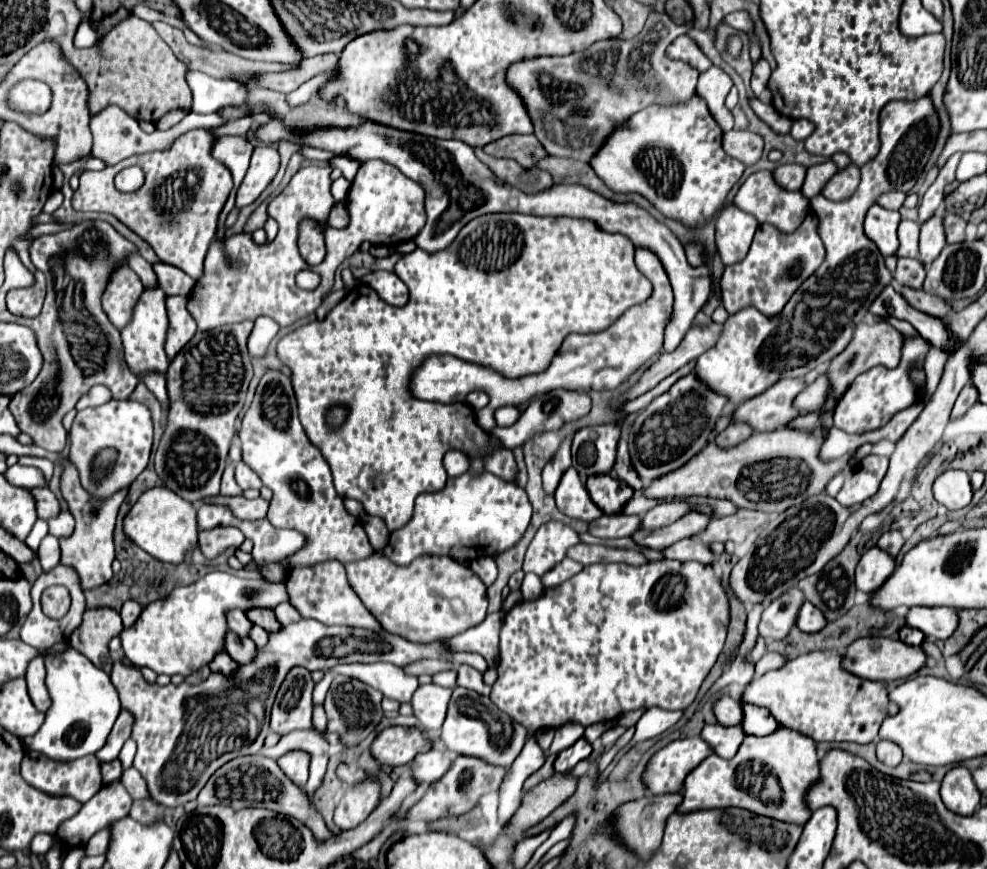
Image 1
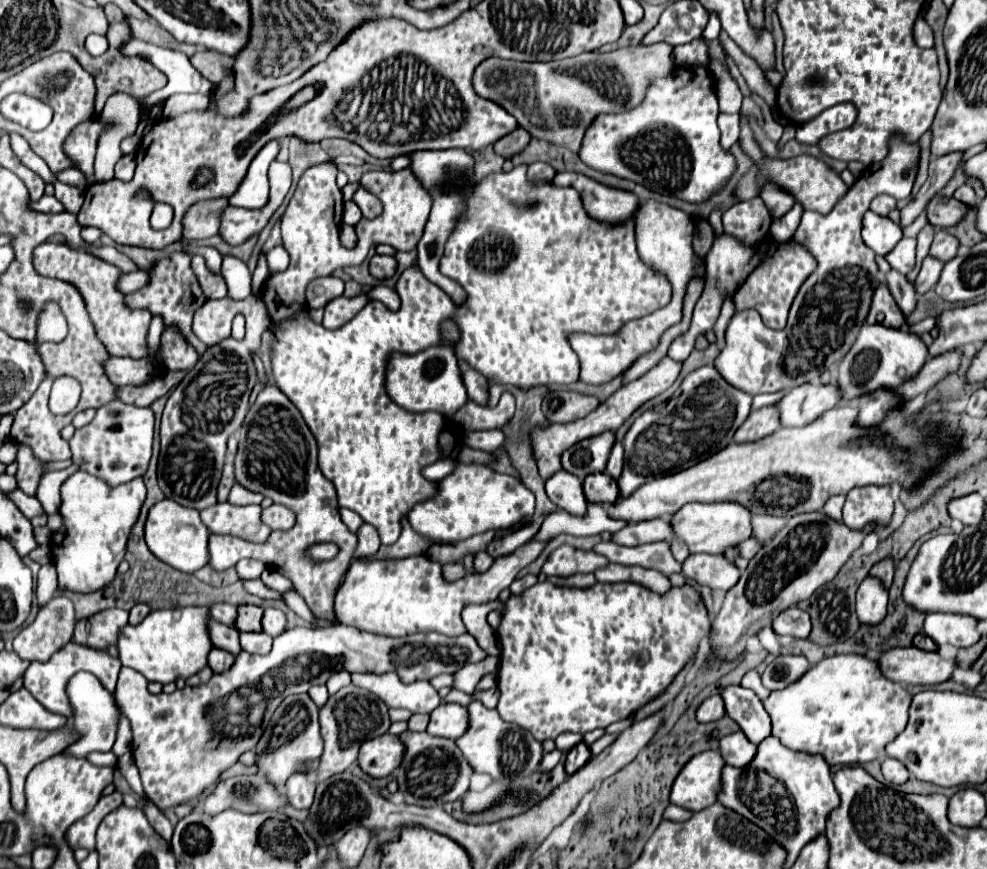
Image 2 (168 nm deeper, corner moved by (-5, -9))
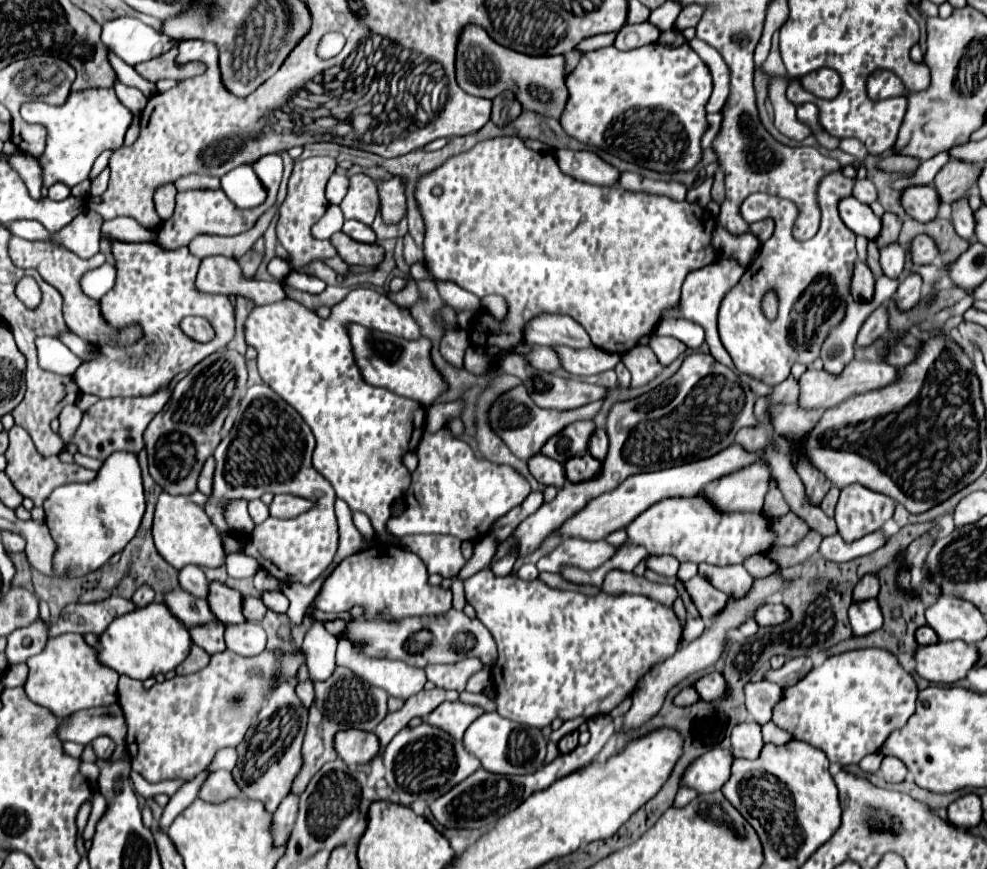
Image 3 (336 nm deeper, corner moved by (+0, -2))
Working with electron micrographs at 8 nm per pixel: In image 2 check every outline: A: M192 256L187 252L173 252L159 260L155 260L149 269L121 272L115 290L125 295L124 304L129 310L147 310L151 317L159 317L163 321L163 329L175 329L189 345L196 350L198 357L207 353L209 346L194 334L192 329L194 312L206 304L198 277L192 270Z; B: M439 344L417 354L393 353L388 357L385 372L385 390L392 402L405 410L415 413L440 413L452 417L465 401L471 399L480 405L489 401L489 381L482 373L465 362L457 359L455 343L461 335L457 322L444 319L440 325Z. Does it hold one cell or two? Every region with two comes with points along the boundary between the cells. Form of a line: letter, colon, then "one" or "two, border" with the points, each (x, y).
A: two, border (147, 269), (148, 277), (143, 286), (125, 295)
B: two, border (458, 359), (458, 371), (469, 398)

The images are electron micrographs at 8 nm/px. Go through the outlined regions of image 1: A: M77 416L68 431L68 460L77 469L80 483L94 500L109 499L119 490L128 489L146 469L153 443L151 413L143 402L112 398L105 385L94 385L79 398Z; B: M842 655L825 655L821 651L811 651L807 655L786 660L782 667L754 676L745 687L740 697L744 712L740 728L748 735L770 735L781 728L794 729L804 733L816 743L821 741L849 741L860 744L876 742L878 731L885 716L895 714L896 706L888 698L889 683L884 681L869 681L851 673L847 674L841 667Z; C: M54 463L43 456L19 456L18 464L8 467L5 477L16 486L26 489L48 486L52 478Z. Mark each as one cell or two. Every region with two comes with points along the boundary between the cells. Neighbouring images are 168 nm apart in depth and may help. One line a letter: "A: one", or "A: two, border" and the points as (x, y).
A: two, border (112, 398), (102, 404), (86, 406), (78, 412)
B: two, border (742, 704), (750, 703), (764, 706), (782, 727)
C: two, border (18, 464), (36, 467), (48, 480)

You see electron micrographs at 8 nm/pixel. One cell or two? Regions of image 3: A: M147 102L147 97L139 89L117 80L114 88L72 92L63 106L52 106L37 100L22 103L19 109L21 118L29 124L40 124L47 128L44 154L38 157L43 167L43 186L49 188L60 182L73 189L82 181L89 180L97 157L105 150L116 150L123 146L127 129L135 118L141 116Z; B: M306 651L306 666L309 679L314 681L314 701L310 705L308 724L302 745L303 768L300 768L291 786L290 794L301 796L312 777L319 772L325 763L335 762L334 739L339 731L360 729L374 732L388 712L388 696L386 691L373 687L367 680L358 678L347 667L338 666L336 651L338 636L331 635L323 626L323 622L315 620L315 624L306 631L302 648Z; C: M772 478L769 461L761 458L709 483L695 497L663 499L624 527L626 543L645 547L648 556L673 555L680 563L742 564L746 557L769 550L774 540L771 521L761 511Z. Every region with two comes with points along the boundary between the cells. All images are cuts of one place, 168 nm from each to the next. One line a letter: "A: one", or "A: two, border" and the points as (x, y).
A: two, border (114, 88), (116, 96), (136, 117)
B: two, border (338, 666), (327, 678), (314, 682)
C: two, border (701, 492), (702, 496), (720, 512), (737, 511), (747, 513), (760, 511)

